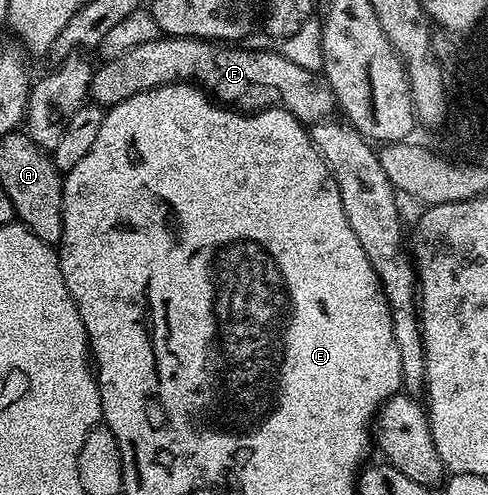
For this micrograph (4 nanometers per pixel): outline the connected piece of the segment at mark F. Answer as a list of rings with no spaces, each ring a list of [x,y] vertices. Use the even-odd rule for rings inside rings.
[[[157,37],[146,39],[123,55],[114,55],[107,63],[98,63],[90,82],[89,98],[103,109],[115,107],[136,93],[151,91],[169,83],[189,81],[205,89],[219,104],[242,105],[247,99],[251,108],[283,107],[304,125],[331,118],[336,111],[334,91],[325,78],[288,61],[277,50],[249,51],[246,45],[227,45],[209,39]]]

